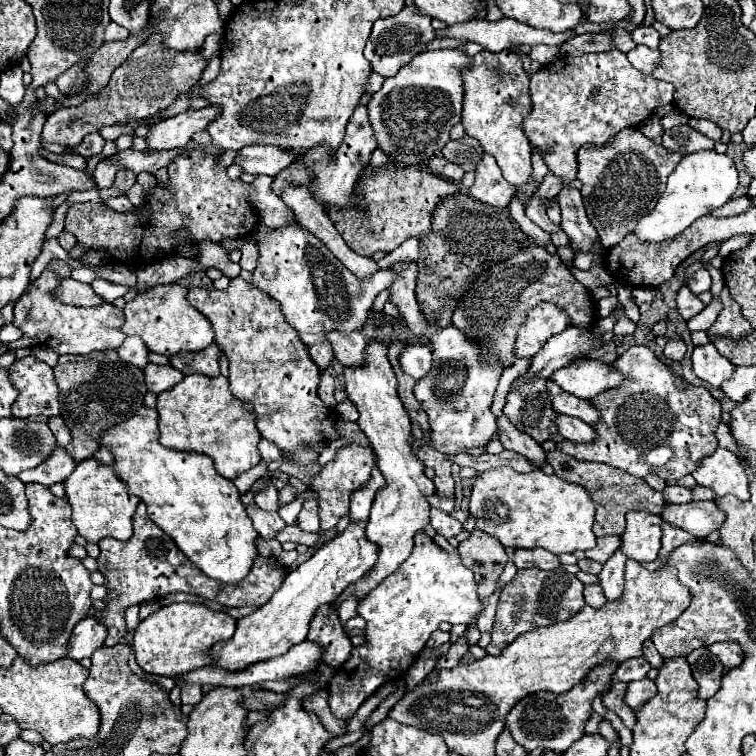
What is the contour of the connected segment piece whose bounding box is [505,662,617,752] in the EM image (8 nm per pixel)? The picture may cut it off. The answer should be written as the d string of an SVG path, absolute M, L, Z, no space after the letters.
M605 662L603 666L597 666L591 670L591 680L583 682L579 686L573 686L569 692L553 694L553 692L537 692L533 696L527 696L519 700L513 710L507 716L505 728L511 730L517 744L521 744L527 752L543 746L545 750L565 752L573 742L577 742L583 736L585 722L591 716L591 702L595 696L599 696L603 690L607 690L611 682L611 674L615 674L617 662Z

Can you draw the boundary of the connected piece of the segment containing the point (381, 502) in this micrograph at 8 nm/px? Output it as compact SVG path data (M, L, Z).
M375 340L367 346L365 354L365 366L361 368L345 368L345 388L349 400L359 410L359 428L369 438L371 448L377 456L377 468L381 470L385 478L385 486L377 492L371 516L367 522L367 538L379 546L379 560L367 578L357 580L351 584L341 598L333 604L339 608L339 604L349 596L355 594L357 598L363 598L369 590L373 590L379 582L383 582L399 564L403 564L411 550L413 550L413 536L429 524L429 502L425 496L435 492L435 484L425 476L423 464L415 456L411 442L411 420L407 410L403 408L403 402L397 396L397 378L395 372L387 360L387 344Z

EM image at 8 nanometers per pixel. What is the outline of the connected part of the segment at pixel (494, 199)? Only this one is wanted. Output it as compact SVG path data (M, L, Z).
M483 154L481 162L477 164L477 178L475 184L469 188L469 192L477 200L497 208L505 208L511 196L515 196L515 188L501 176L495 158L489 154Z

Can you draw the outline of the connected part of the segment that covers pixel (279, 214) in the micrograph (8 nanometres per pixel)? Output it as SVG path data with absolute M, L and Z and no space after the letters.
M257 176L257 180L251 184L255 190L251 192L251 202L261 218L261 222L269 228L279 228L295 220L295 214L283 204L283 200L275 194L271 194L271 176Z

